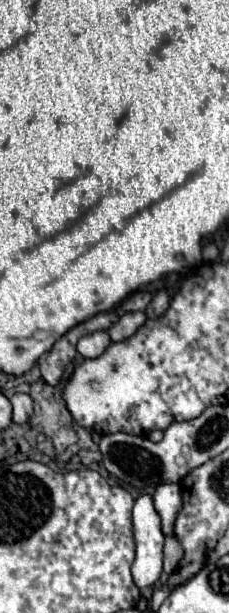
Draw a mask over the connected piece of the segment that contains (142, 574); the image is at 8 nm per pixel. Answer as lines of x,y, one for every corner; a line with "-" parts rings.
143,493
133,505
133,537
137,557
131,567
133,581
139,589
153,587
163,571
163,527
159,513
153,507
153,497

